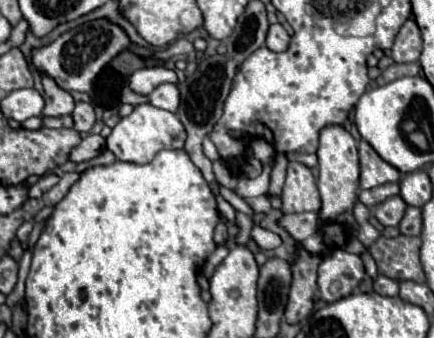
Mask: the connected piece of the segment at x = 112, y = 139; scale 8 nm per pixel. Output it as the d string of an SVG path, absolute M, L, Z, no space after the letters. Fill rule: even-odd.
M149 103L137 105L131 115L123 117L107 137L107 149L129 163L149 163L161 149L181 149L185 143L185 129L175 113L161 111Z

